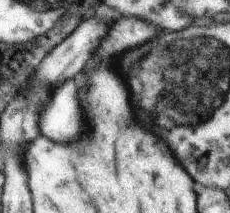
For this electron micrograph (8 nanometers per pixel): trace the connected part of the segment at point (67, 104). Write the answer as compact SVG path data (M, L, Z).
M66 81L52 93L48 107L42 111L40 131L42 135L64 143L74 141L84 133L74 81Z

